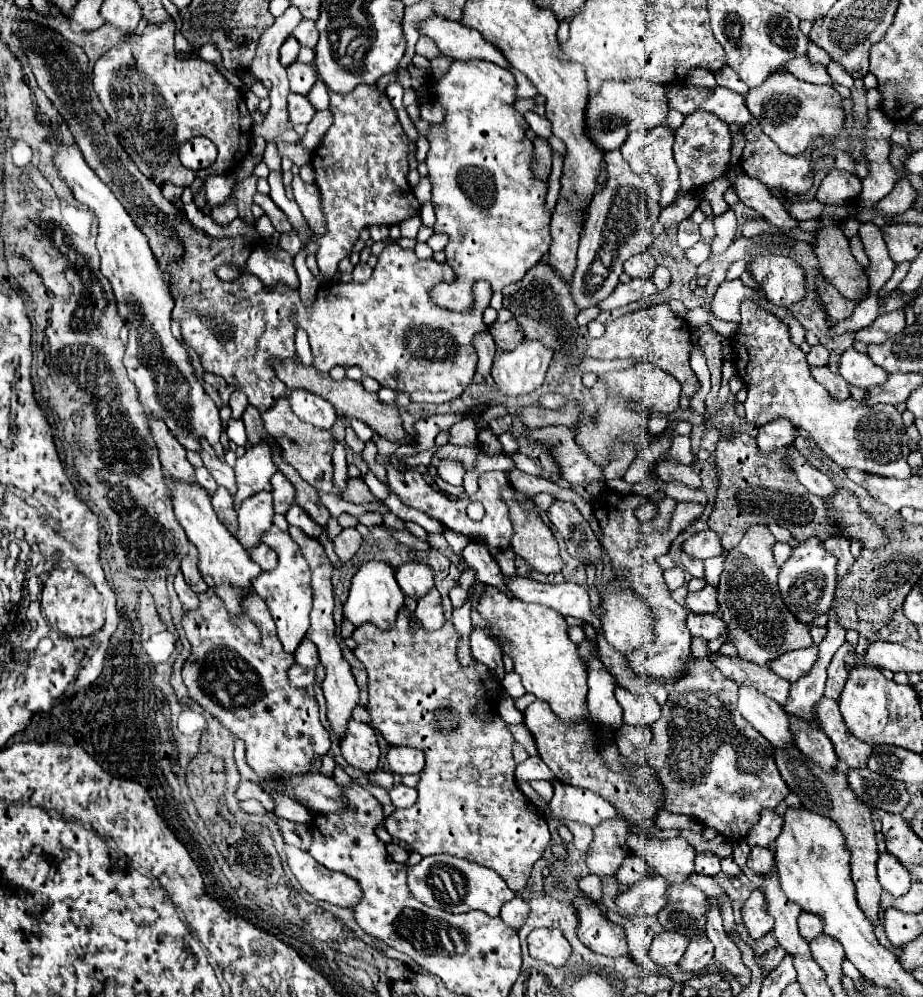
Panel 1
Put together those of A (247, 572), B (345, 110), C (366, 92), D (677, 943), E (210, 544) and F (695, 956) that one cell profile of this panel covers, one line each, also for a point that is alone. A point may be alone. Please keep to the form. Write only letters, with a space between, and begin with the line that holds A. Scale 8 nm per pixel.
A E
B C
D
F

